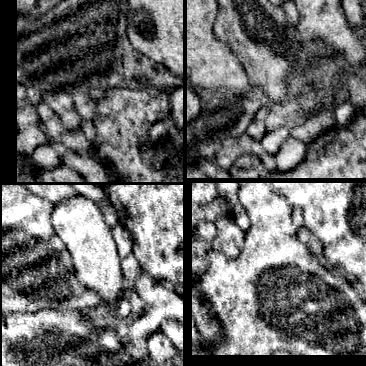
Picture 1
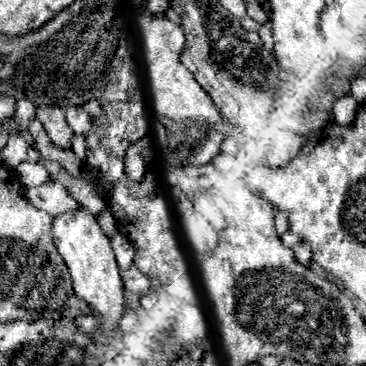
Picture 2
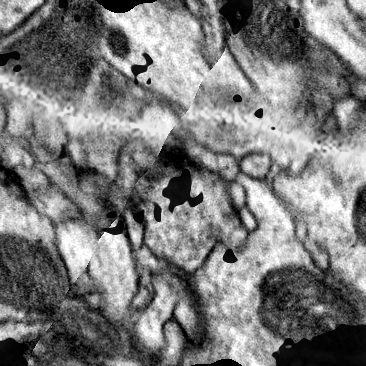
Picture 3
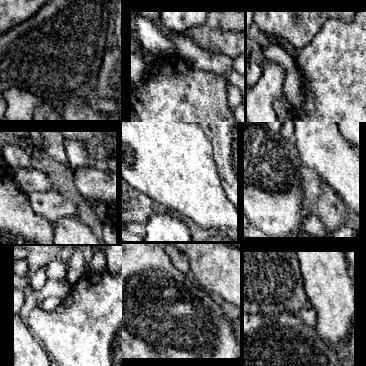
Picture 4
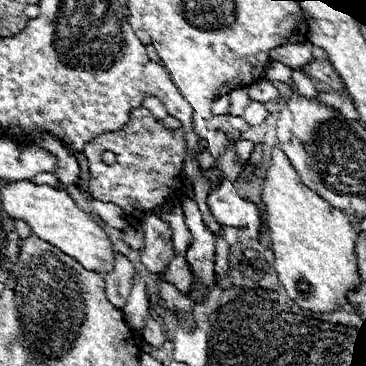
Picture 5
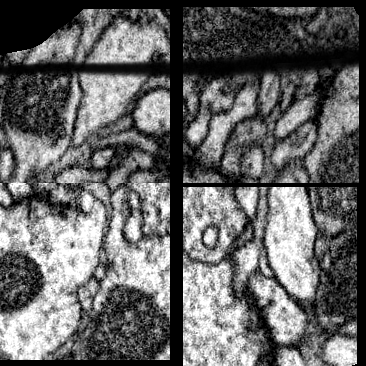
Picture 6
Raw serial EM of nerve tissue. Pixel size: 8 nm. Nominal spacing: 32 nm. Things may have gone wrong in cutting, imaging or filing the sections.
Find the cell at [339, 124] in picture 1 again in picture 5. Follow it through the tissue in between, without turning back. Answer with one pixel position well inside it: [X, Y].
[295, 54]

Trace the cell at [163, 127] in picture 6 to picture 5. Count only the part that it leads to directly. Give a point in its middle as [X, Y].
[230, 203]

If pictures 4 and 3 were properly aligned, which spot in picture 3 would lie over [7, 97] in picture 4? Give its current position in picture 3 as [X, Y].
[8, 111]

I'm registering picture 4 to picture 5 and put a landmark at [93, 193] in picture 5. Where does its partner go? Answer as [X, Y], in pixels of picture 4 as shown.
[258, 23]

